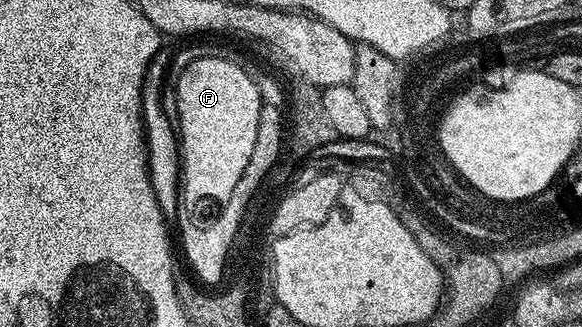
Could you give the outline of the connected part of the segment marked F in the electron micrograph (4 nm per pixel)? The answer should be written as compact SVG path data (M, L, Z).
M207 57L189 63L173 81L173 86L179 116L177 134L181 146L181 190L186 194L191 217L195 217L195 221L207 221L207 217L211 217L211 213L227 201L227 193L232 193L248 166L264 103L257 91L257 83L253 83L240 66L224 57Z

